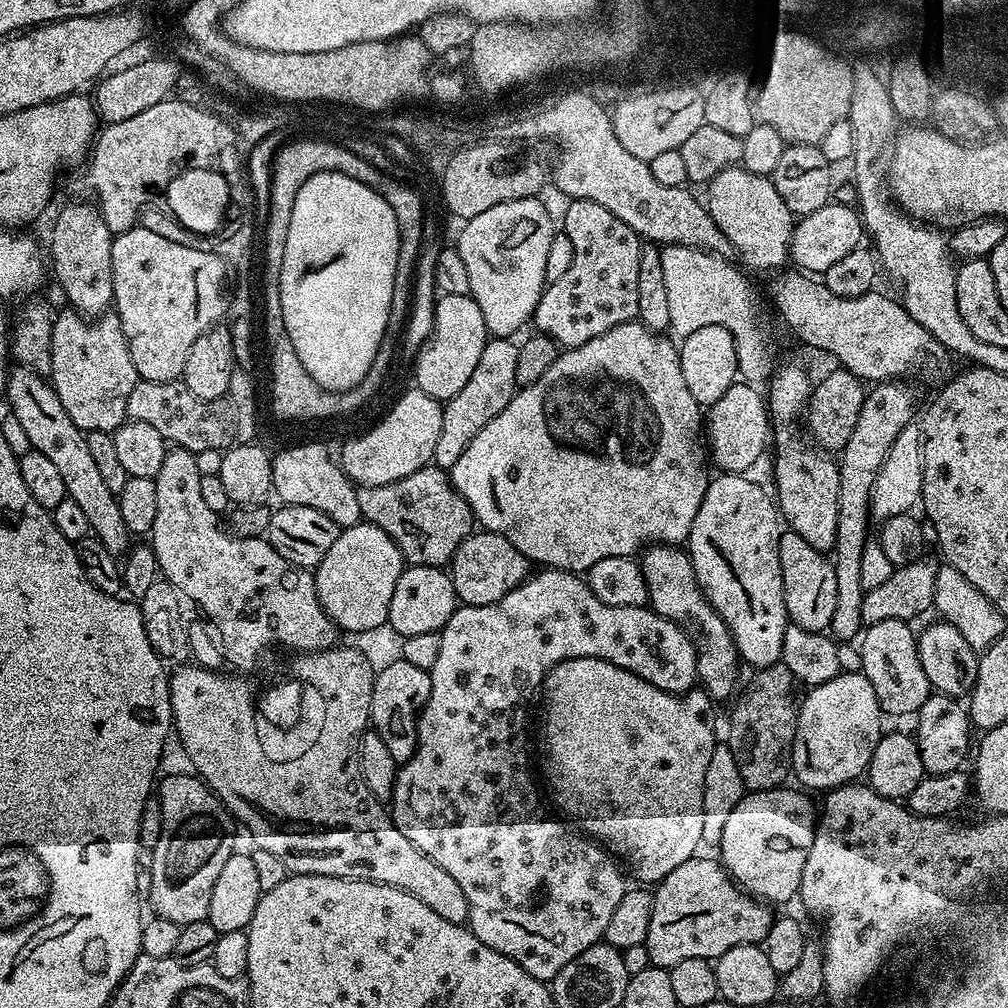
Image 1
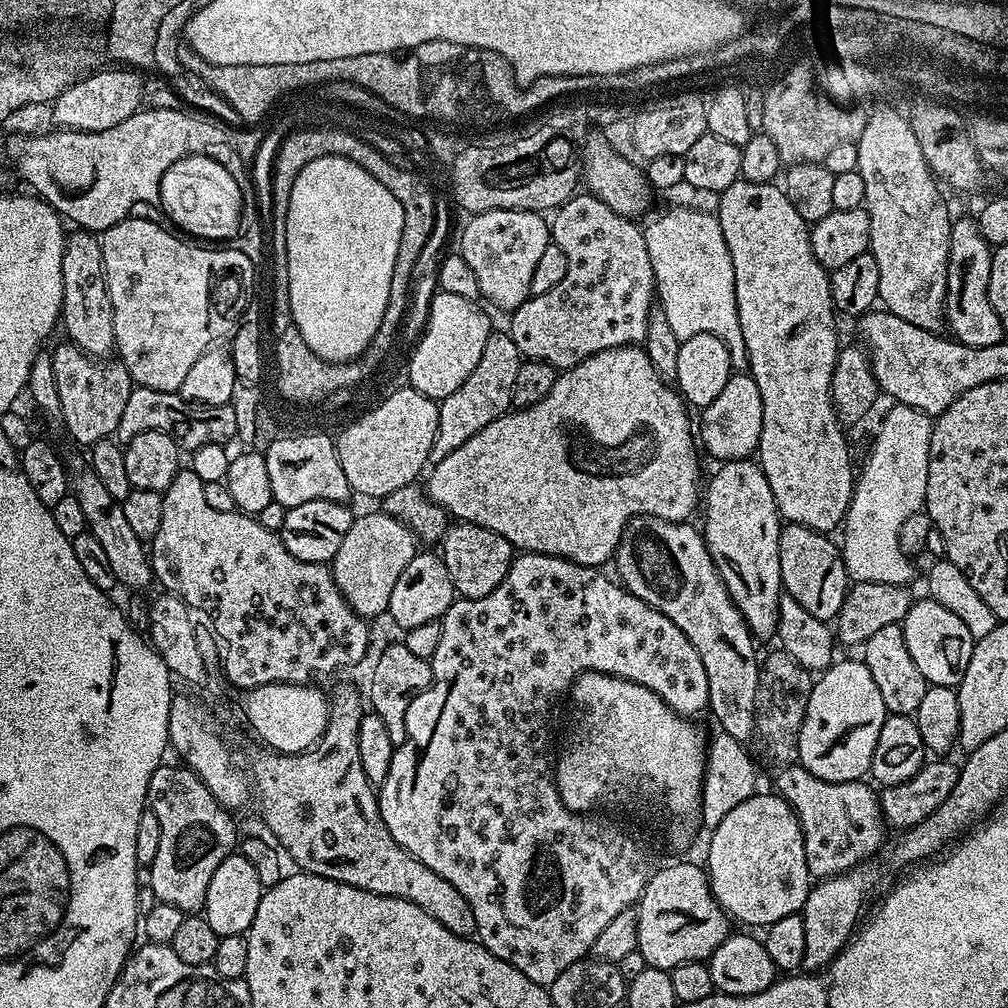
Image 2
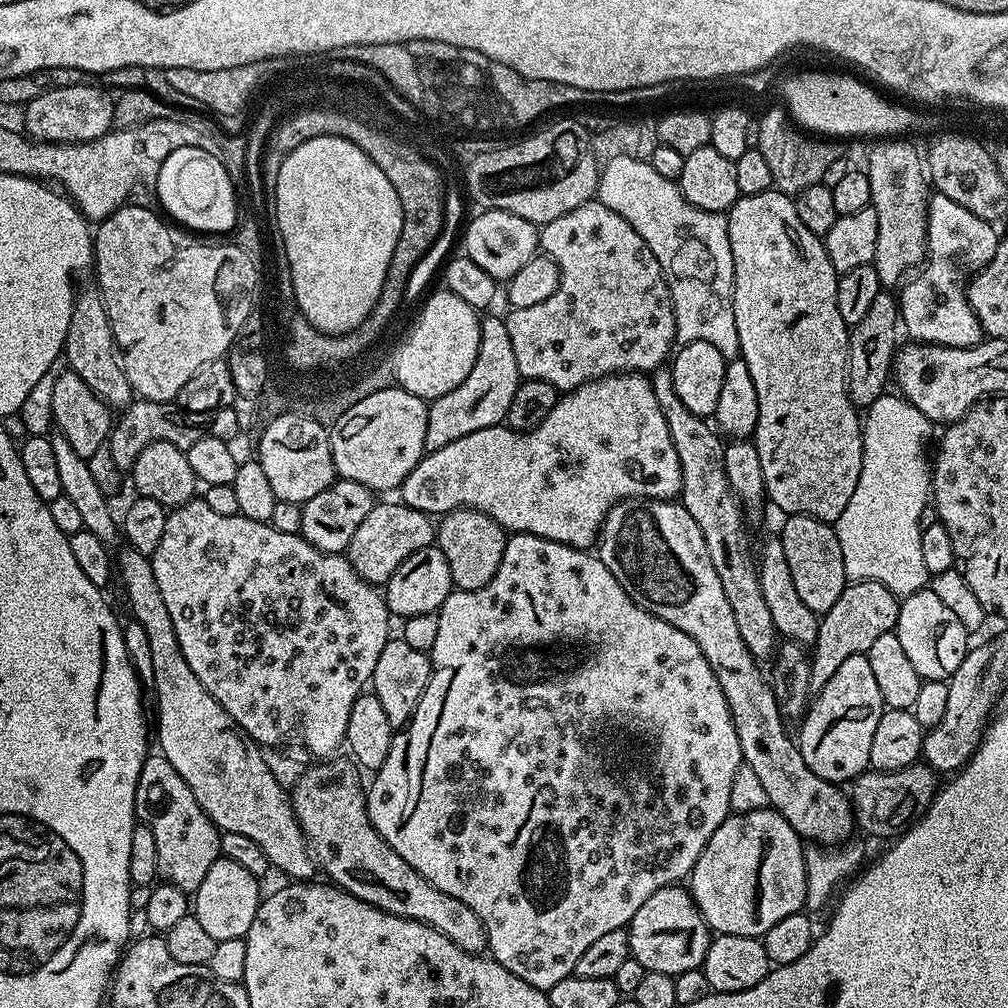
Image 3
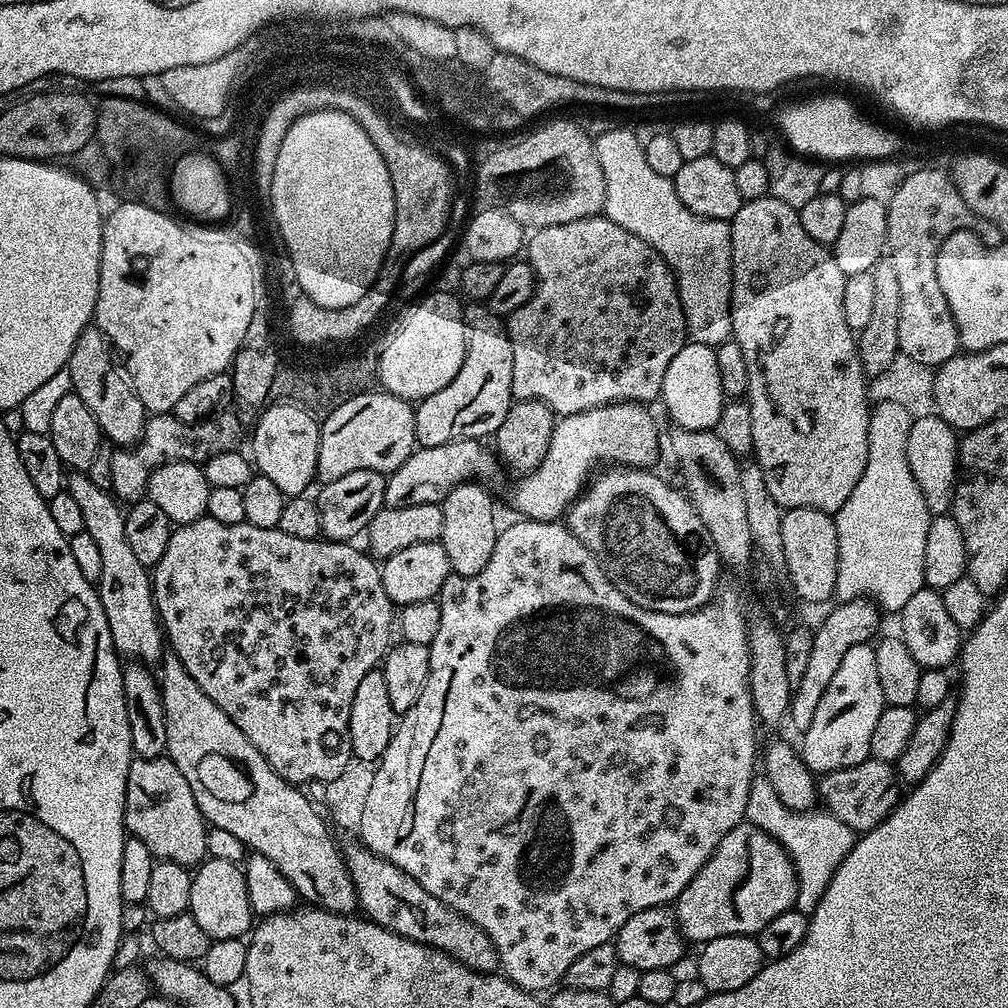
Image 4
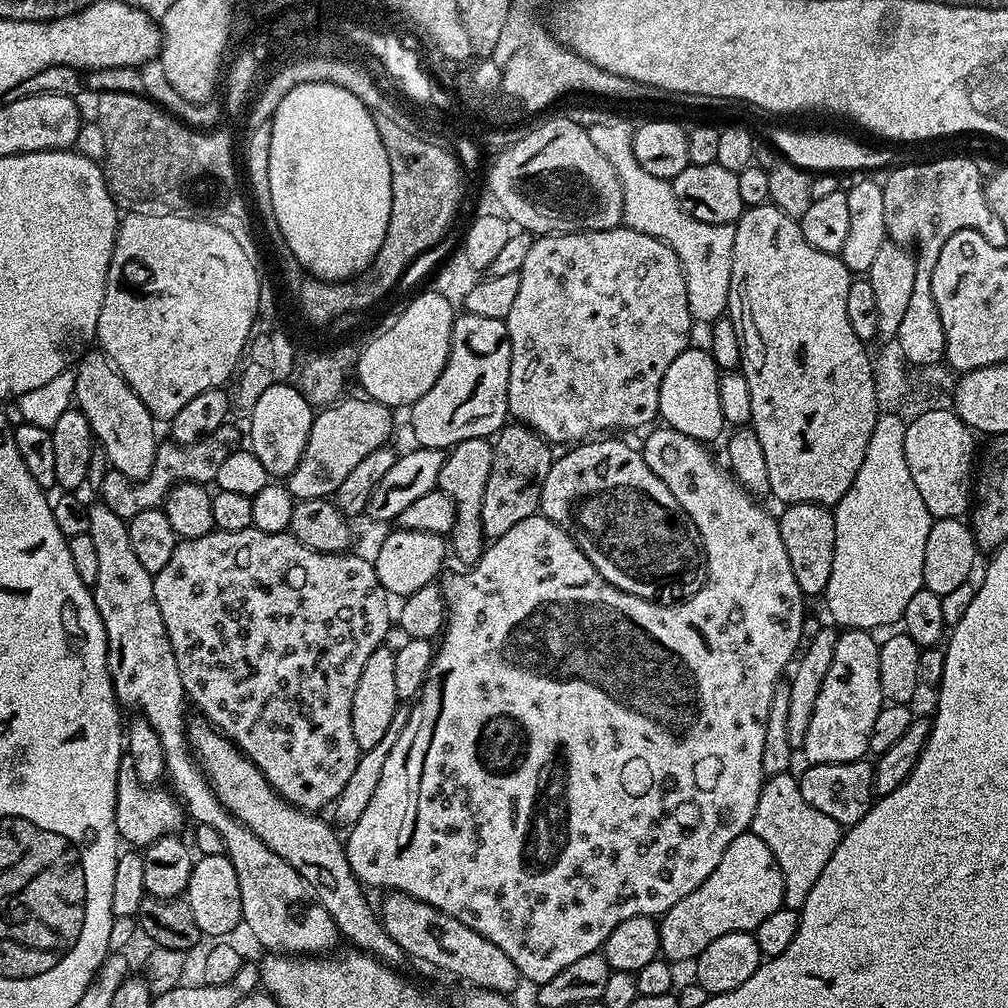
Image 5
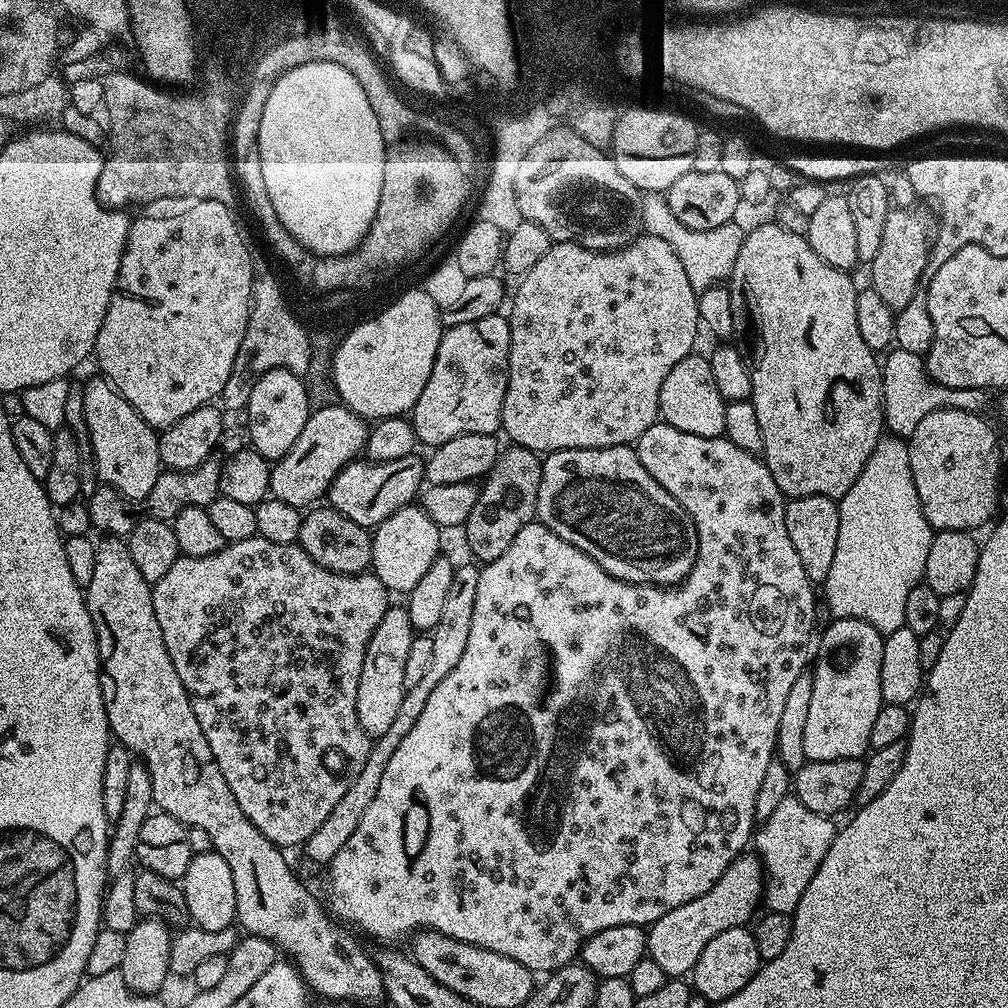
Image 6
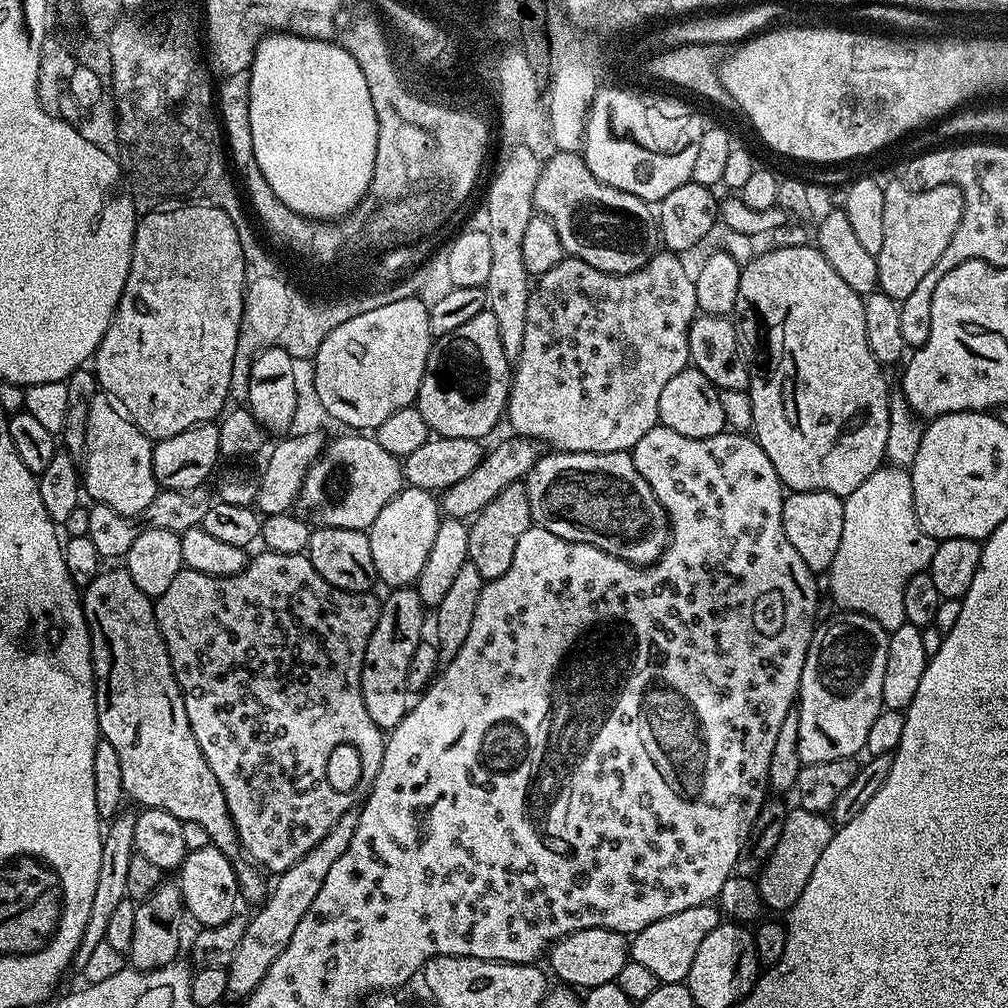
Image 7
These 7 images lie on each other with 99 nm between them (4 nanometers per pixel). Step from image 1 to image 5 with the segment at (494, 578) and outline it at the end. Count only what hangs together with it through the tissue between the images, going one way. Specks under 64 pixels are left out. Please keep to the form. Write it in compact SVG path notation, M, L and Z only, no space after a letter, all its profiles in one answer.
M488 438L456 444L445 455L444 465L438 474L439 491L445 492L456 507L456 520L452 523L450 533L450 548L468 566L479 560L486 547L486 537L482 530L482 494L486 494L486 478L490 478L492 445L493 441Z

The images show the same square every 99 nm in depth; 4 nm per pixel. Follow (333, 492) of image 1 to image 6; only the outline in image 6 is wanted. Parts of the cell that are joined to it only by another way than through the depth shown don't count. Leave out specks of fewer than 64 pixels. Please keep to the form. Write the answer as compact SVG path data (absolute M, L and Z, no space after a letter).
M271 368L266 374L262 374L254 382L254 390L250 390L250 402L246 409L248 416L248 436L251 447L256 449L258 454L262 454L269 460L275 462L283 458L298 442L298 434L302 434L302 426L306 426L310 415L310 392L304 389L305 381L299 376L295 376L290 370L285 368Z

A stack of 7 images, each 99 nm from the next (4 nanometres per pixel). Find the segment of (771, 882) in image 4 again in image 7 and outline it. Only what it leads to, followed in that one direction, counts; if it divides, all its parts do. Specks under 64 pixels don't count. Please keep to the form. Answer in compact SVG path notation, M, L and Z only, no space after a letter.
M712 904L694 906L690 910L682 910L678 914L670 914L670 918L661 918L659 922L650 922L646 930L635 933L630 940L630 959L642 966L647 966L662 984L683 984L688 979L690 962L694 962L694 954L698 954L698 946L710 930L722 923L719 907Z

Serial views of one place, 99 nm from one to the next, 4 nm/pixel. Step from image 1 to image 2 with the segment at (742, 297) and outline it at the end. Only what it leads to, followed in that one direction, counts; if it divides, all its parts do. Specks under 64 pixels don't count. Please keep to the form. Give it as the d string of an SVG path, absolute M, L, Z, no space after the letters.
M672 208L661 216L654 216L647 221L648 225L643 225L642 231L646 238L646 254L650 254L650 266L656 279L658 307L666 314L666 322L670 322L670 330L674 330L674 338L682 341L694 338L694 334L714 334L726 346L733 369L747 369L746 342L742 338L742 326L738 326L734 294L734 262L730 262L730 250L726 246L726 238L722 238L719 218L711 211L699 212L696 208Z

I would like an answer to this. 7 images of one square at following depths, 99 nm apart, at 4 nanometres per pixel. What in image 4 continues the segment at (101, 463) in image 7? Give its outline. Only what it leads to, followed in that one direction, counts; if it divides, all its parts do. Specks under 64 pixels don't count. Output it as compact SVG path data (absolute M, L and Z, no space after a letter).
M95 326L85 328L78 342L74 342L74 350L68 359L70 382L72 391L78 398L82 398L82 402L86 402L90 414L94 414L101 433L107 439L109 436L113 445L131 446L144 433L146 413L142 406L142 398L138 398L125 369L116 368L112 356L114 357L114 352L107 336Z

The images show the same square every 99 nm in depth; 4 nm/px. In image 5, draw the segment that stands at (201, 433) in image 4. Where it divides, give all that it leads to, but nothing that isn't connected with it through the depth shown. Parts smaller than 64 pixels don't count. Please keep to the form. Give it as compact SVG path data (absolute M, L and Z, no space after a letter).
M225 422L220 428L190 444L161 443L156 450L154 466L145 480L137 482L128 478L126 474L109 470L106 478L102 478L102 486L98 489L99 499L106 506L110 506L114 514L130 521L134 514L142 514L142 510L160 508L168 497L169 490L178 483L211 485L218 474L218 466L222 466L222 462L226 462L226 458L230 458L230 454L237 451L239 444L236 443L239 440L239 430L231 428L231 423Z

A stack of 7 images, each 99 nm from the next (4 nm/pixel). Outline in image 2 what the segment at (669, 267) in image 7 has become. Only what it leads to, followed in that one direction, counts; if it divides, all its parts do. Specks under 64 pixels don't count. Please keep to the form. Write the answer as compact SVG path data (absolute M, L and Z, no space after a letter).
M574 194L565 204L561 204L559 208L555 209L554 215L550 220L551 243L562 246L562 254L566 254L566 278L562 278L562 282L558 282L558 286L554 286L554 290L550 290L550 294L532 296L518 305L511 313L512 328L510 327L510 335L514 346L518 346L521 357L524 360L541 360L557 370L572 368L578 362L582 362L586 358L590 358L604 350L643 345L644 339L648 334L648 319L652 313L654 301L657 299L656 279L654 278L654 270L650 266L650 254L646 254L646 238L641 225L636 220L628 220L622 214L610 210L610 206L606 206L606 202L602 202L598 196L591 194L580 195Z

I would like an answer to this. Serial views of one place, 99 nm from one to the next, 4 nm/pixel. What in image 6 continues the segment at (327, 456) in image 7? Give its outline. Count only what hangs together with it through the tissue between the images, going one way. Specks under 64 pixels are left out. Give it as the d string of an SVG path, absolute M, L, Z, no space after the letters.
M413 454L406 458L398 458L394 462L375 463L367 458L357 458L340 471L334 482L328 487L327 503L338 514L346 514L350 522L358 522L358 526L375 530L394 510L404 508L417 499L422 485L425 483L425 461Z

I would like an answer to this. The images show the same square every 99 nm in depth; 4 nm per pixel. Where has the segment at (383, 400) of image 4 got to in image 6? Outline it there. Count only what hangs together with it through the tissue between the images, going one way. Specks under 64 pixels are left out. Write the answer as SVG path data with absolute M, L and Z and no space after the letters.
M328 402L316 409L309 415L306 426L302 426L302 434L298 434L298 442L294 442L294 446L290 446L284 457L272 464L271 495L282 502L290 502L290 506L301 510L311 509L313 505L327 497L328 487L332 485L336 475L364 452L364 443L368 440L369 425L364 417L354 414L343 404Z

